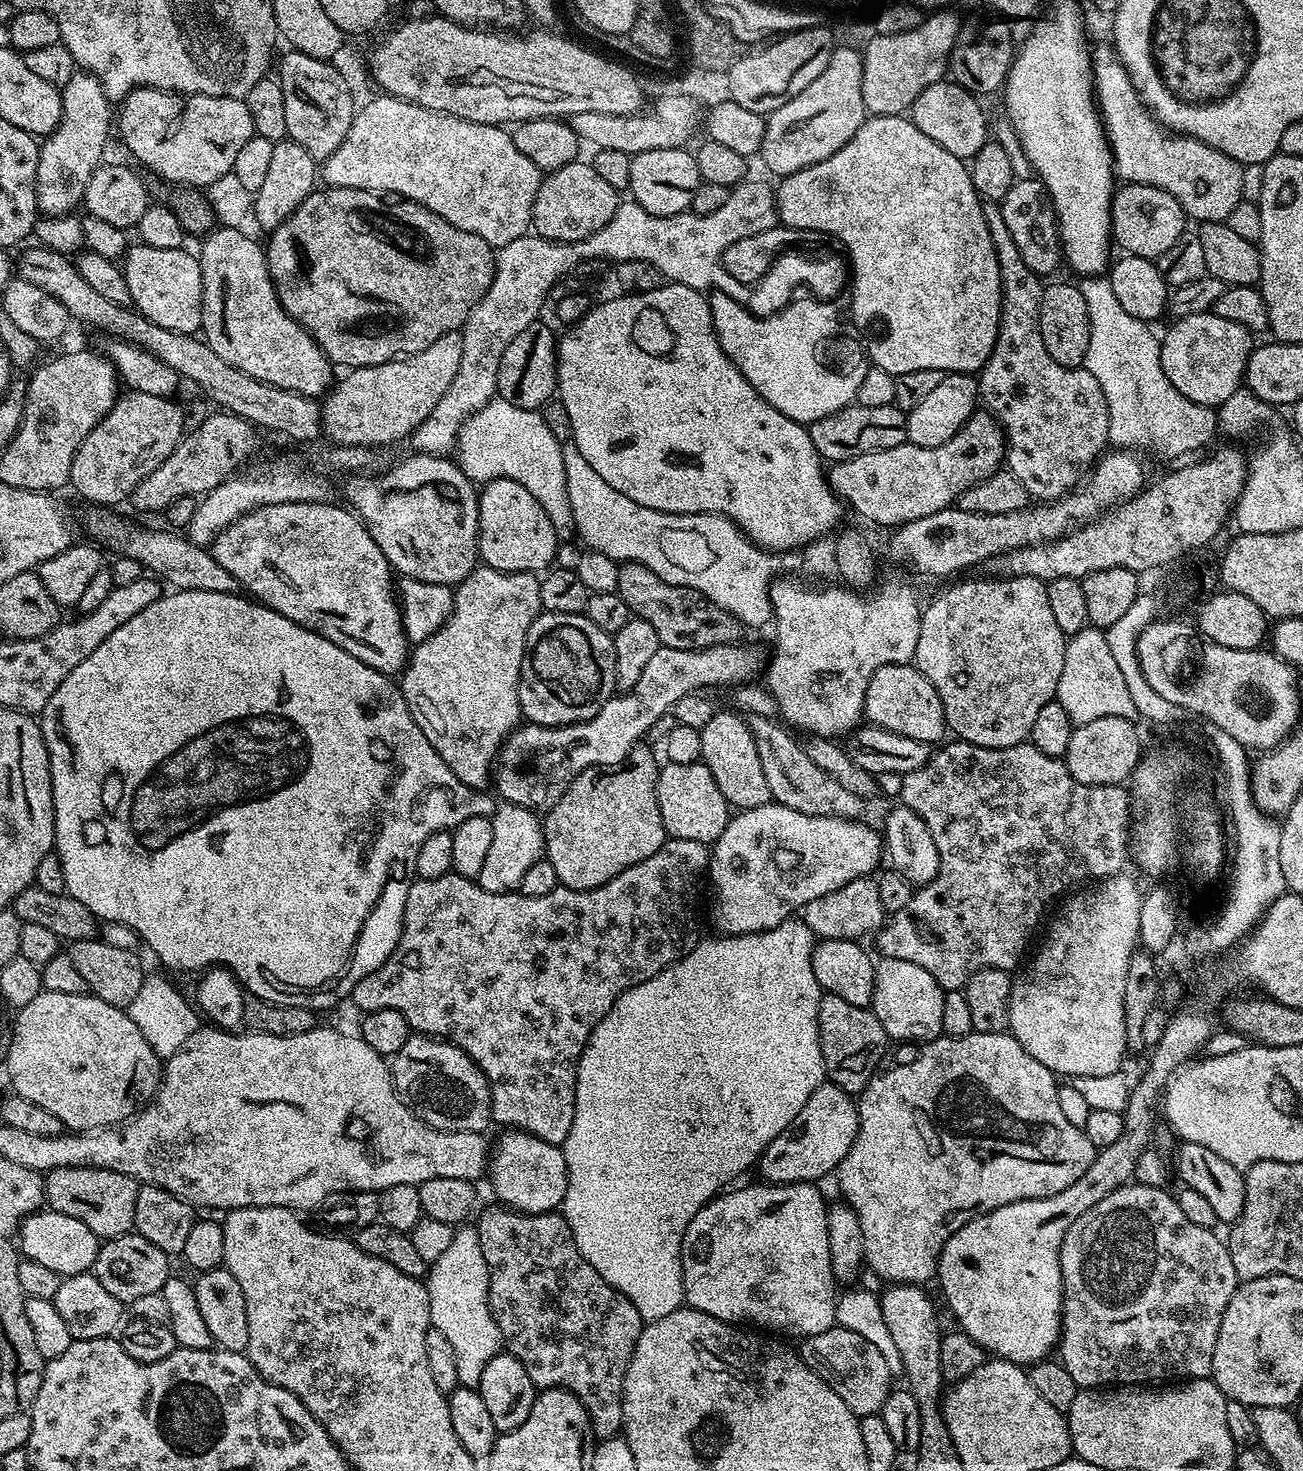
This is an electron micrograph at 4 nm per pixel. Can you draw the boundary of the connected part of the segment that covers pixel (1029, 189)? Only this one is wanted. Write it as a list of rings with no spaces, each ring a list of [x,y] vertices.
[[[1039,178],[1016,179],[1010,190],[1006,190],[1006,198],[999,201],[999,206],[1002,218],[1006,218],[1006,226],[1022,254],[1022,262],[1026,262],[1026,266],[1030,266],[1030,270],[1037,272],[1041,278],[1048,278],[1062,264],[1062,245],[1056,211],[1044,183]]]

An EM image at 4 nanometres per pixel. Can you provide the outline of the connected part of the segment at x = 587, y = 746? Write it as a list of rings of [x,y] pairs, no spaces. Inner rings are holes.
[[[737,642],[734,644],[719,644],[698,650],[674,650],[661,647],[654,650],[650,662],[642,670],[641,677],[632,688],[613,694],[610,699],[594,714],[594,718],[583,720],[577,724],[563,724],[562,726],[546,726],[545,724],[521,723],[506,737],[500,747],[500,754],[494,765],[494,788],[500,791],[499,799],[509,804],[517,804],[523,808],[533,810],[547,810],[566,794],[569,784],[578,774],[587,768],[603,768],[624,763],[632,749],[641,743],[640,740],[663,716],[671,713],[678,698],[686,698],[686,694],[700,692],[704,687],[712,688],[715,684],[747,684],[755,681],[761,675],[766,664],[766,656],[759,652],[752,644]]]

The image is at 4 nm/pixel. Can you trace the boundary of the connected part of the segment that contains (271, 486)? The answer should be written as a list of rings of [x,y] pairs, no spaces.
[[[274,460],[247,472],[228,477],[214,490],[205,493],[197,503],[194,518],[188,523],[186,535],[196,545],[211,545],[222,529],[228,528],[240,516],[264,505],[282,505],[284,502],[327,501],[332,492],[328,480],[316,472],[307,472],[306,465],[292,460]]]

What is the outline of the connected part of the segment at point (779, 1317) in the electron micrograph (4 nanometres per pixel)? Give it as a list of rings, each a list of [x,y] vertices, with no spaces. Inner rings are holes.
[[[812,1182],[755,1183],[745,1188],[733,1187],[721,1191],[706,1206],[702,1206],[702,1210],[694,1214],[690,1226],[686,1226],[680,1251],[684,1304],[727,1324],[740,1326],[745,1323],[743,1320],[749,1320],[757,1324],[752,1326],[772,1334],[785,1332],[795,1338],[822,1334],[836,1324],[838,1299],[838,1281],[830,1266],[828,1249],[829,1205],[824,1204],[823,1194]]]

